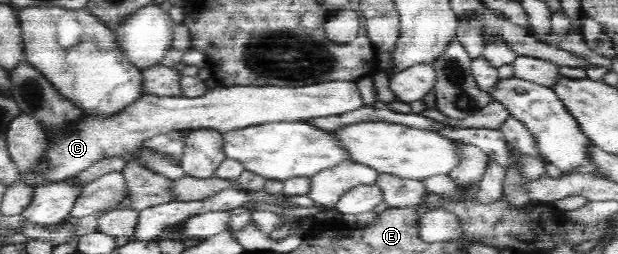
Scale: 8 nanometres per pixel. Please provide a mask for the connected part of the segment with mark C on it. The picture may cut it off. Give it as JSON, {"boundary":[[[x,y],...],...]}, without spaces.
{"boundary":[[[330,81],[302,86],[254,86],[254,85],[232,85],[215,88],[208,88],[202,97],[164,97],[153,94],[145,94],[137,98],[134,102],[124,105],[122,109],[96,113],[82,111],[80,117],[69,118],[62,121],[60,125],[54,126],[47,133],[45,138],[45,149],[38,155],[37,161],[28,170],[18,170],[17,179],[32,180],[35,185],[51,184],[63,182],[78,177],[88,169],[95,168],[96,165],[104,161],[123,161],[125,170],[122,172],[127,181],[128,207],[139,212],[148,209],[150,206],[166,205],[178,201],[175,190],[175,180],[166,177],[152,176],[147,169],[139,164],[138,154],[142,151],[142,144],[155,135],[168,133],[169,131],[190,131],[198,127],[208,127],[218,129],[221,133],[230,129],[238,129],[246,125],[258,125],[275,121],[296,121],[298,119],[308,119],[308,117],[322,117],[322,115],[332,115],[350,111],[363,105],[360,91],[355,81]]]}

